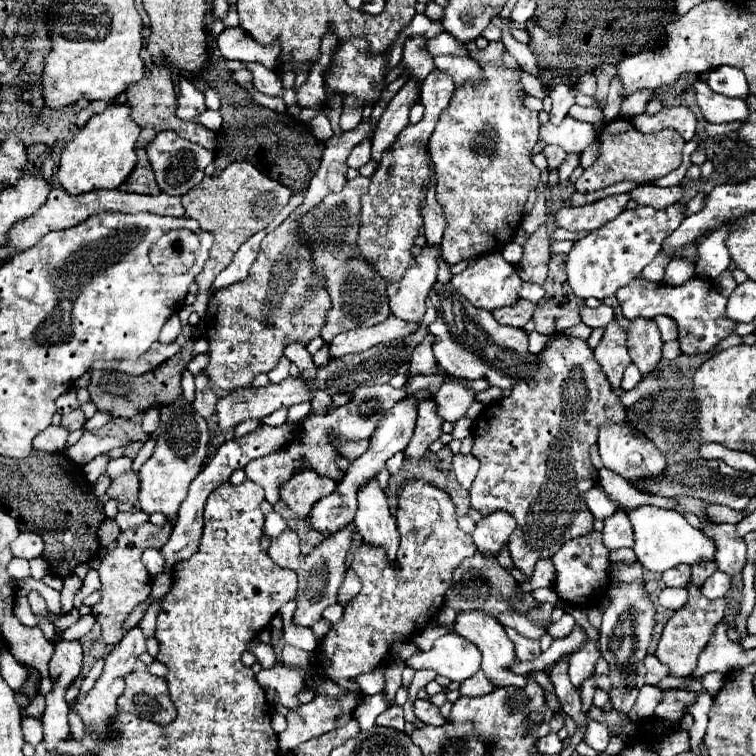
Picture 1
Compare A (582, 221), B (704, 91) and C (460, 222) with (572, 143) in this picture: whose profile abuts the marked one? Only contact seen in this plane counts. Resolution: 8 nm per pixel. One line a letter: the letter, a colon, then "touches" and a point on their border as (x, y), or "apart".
A: apart
B: apart
C: touches (538, 131)

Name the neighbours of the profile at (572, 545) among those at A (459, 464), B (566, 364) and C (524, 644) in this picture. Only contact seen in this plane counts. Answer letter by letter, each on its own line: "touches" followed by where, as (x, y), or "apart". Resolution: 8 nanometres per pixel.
A: apart
B: touches (569, 539)
C: apart

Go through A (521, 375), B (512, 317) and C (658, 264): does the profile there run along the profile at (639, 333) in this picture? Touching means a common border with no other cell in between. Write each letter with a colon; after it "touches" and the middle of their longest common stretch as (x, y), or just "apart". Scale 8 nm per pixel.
A: apart
B: apart
C: apart

